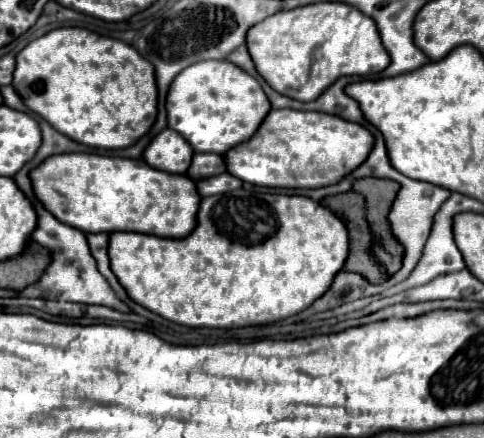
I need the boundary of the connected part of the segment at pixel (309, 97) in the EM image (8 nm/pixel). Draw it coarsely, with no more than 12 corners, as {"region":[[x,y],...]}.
{"region":[[345,3],[247,31],[257,73],[297,101],[381,73],[375,23]]}

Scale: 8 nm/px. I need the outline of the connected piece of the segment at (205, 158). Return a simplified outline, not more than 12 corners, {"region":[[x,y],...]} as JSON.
{"region":[[195,153],[187,175],[193,181],[225,171],[223,155]]}

